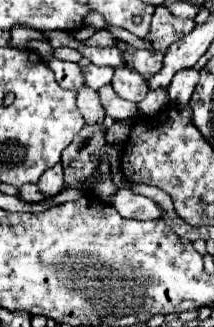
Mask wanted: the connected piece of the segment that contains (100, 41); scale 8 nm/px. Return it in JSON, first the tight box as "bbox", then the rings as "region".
{"bbox":[82,30,119,47],"region":[[[101,30],[96,31],[89,39],[82,40],[83,43],[87,46],[96,46],[96,47],[116,47],[119,43],[111,34],[108,35],[108,31]]]}

